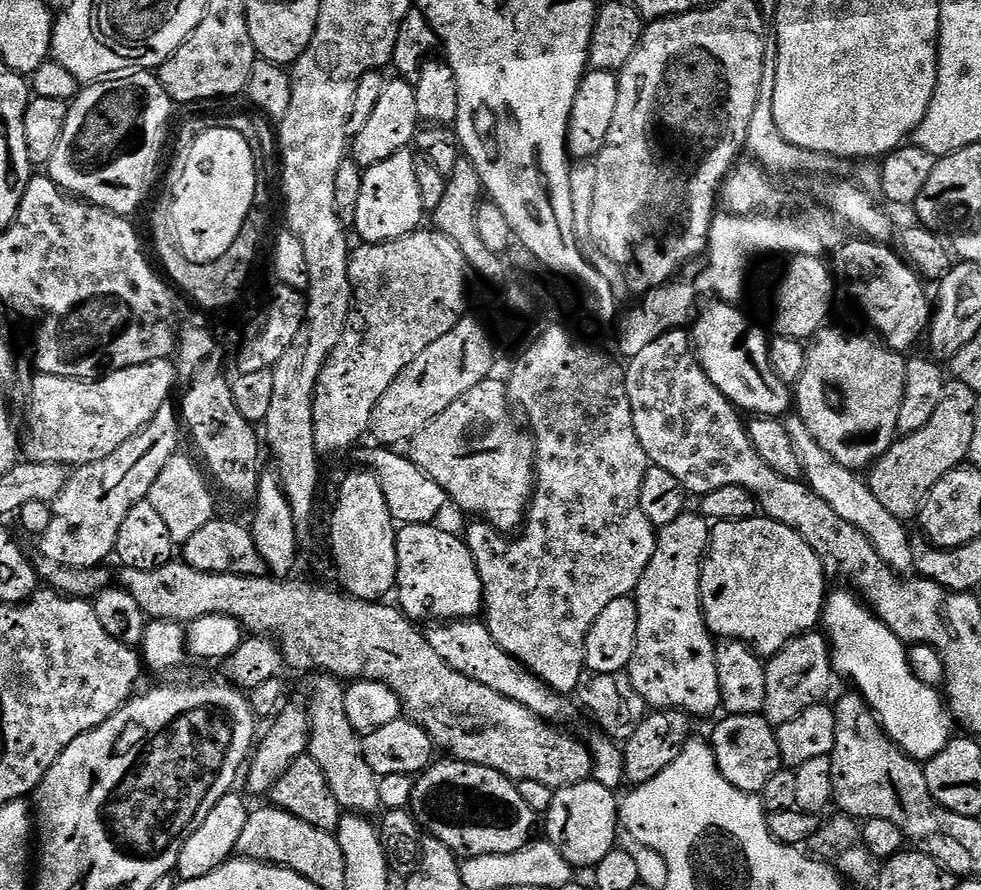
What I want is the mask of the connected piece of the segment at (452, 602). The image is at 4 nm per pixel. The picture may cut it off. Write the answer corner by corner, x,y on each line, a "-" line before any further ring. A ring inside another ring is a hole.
435,523
406,524
396,533
398,574
394,596
400,599
398,607
413,622
479,617
482,612
480,579
468,545
454,533
436,527

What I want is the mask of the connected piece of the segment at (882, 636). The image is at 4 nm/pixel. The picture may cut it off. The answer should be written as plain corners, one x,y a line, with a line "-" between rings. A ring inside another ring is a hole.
855,591
827,593
824,602
822,628
826,633
832,652
832,671
837,677
845,676
852,680
851,687
864,697
869,708
876,716
876,721
884,728
885,734
900,747
911,760
927,762
940,753
949,740
953,739
954,721
949,712
945,697
937,689
926,686
914,678
910,670
908,648
905,641
899,640
893,632
872,613
871,608
863,603

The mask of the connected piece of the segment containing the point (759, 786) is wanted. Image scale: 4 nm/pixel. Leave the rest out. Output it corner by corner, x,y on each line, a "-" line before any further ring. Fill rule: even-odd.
725,715
723,719
710,737
712,753
716,755
716,765
722,778
743,792
763,793
766,782
770,782
770,778
774,778
774,774
778,774
782,767
776,728
763,715

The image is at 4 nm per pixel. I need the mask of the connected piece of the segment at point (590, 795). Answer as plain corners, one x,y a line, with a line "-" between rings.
586,779
581,784
569,788
557,788
553,791
550,810
546,814
548,833
546,839
570,862
573,869
595,869
606,854
610,854
617,847
616,828
621,827
620,810
617,793
611,788
602,786
594,779

